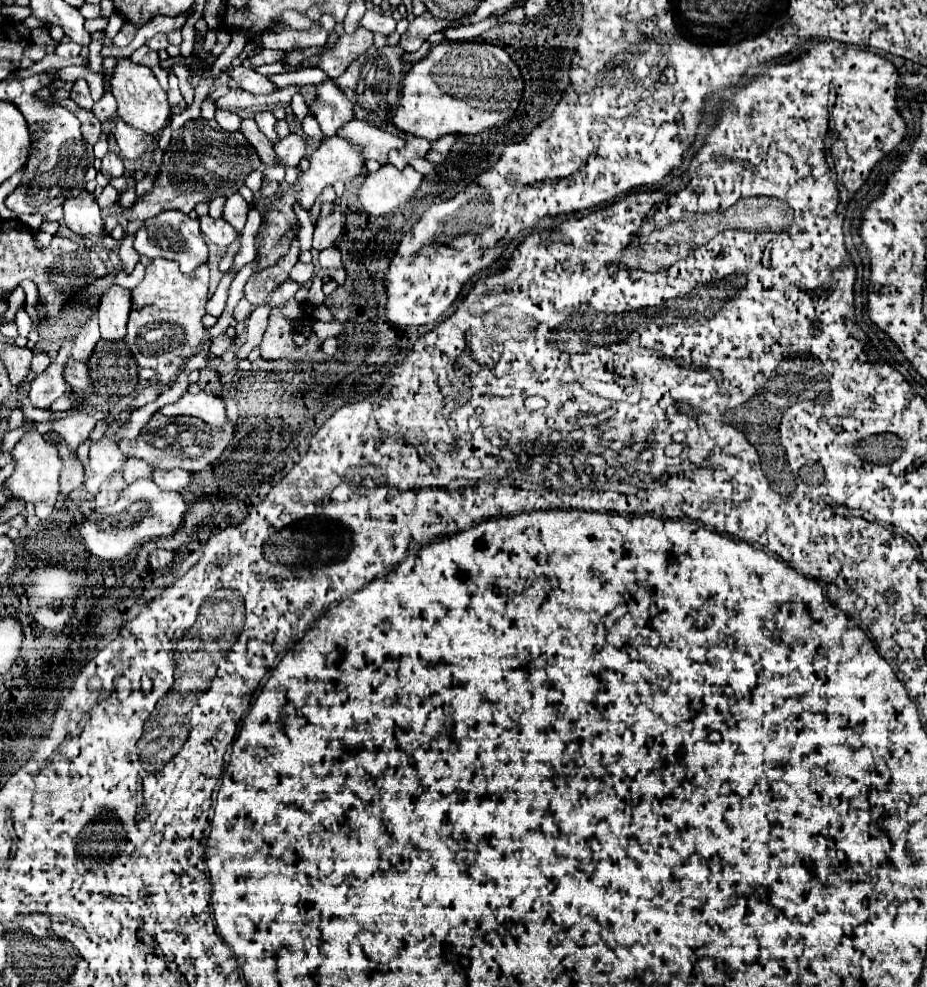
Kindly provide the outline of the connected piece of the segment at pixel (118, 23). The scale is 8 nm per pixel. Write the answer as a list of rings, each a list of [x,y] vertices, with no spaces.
[[[114,12],[110,17],[109,17],[109,22],[108,25],[105,29],[106,35],[113,39],[117,33],[120,31],[124,24],[123,18],[116,12]]]

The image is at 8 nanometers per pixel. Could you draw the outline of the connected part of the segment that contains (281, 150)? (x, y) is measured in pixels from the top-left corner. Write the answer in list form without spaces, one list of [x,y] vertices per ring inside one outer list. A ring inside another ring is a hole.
[[[289,133],[285,139],[275,143],[275,153],[285,167],[295,167],[307,153],[307,143],[297,133]]]

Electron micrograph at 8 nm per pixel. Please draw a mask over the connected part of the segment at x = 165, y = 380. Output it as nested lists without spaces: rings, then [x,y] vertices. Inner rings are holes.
[[[153,259],[145,269],[143,281],[131,291],[133,307],[127,321],[125,343],[139,367],[147,367],[157,373],[159,387],[169,387],[183,371],[185,359],[193,357],[199,351],[199,345],[205,337],[203,315],[207,293],[207,265],[201,265],[195,275],[185,277],[181,275],[177,263],[163,259]]]

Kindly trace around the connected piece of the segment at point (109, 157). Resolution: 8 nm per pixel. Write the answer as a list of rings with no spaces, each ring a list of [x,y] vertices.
[[[107,153],[103,157],[103,167],[101,167],[101,173],[111,181],[111,179],[117,179],[125,173],[123,169],[123,161],[119,155],[113,155],[113,153]]]

